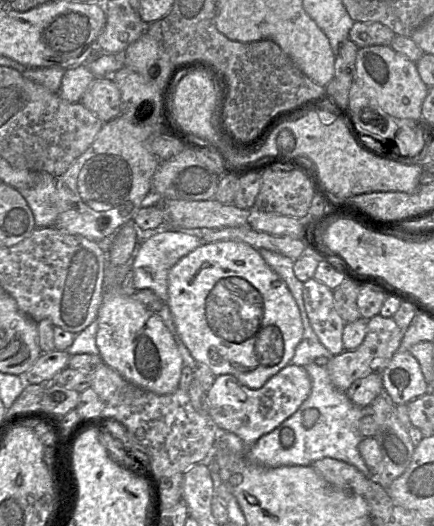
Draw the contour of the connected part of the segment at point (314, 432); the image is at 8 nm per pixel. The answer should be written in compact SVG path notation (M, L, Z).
M312 362L303 367L312 381L309 397L294 414L256 441L246 452L247 460L252 464L275 468L309 466L323 458L334 458L355 466L364 475L372 478L358 449L363 439L359 432L359 421L364 415L371 415L370 405L359 407L353 404L346 392L333 384L326 366L318 366Z

